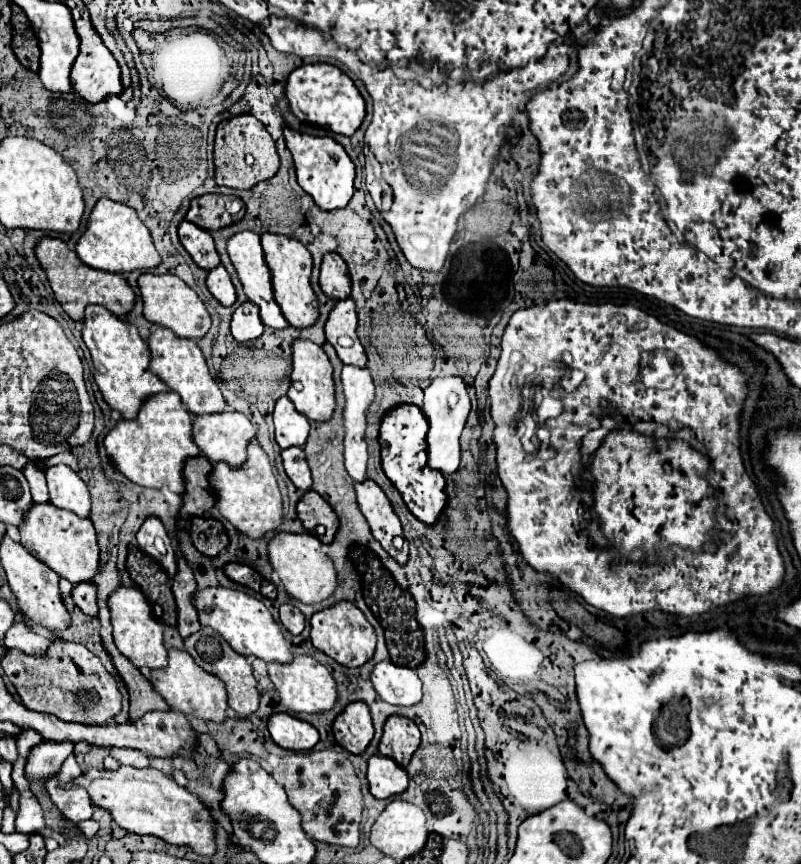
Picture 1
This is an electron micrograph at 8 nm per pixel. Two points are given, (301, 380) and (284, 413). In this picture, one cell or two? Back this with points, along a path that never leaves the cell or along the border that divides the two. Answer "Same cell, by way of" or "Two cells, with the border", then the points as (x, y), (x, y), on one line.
Two cells, with the border (287, 396), (290, 398), (290, 401), (292, 401), (292, 403), (296, 406), (296, 409), (300, 413), (302, 413), (302, 415), (305, 415), (310, 420)

